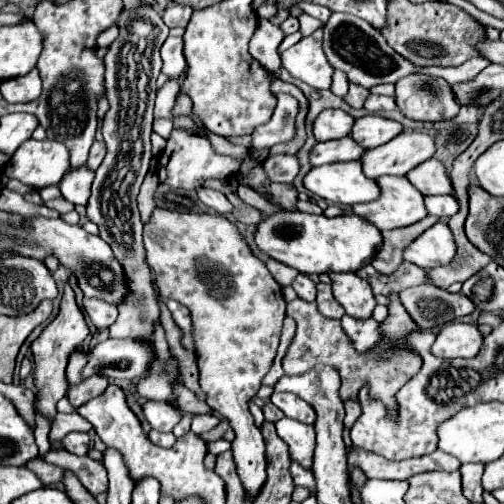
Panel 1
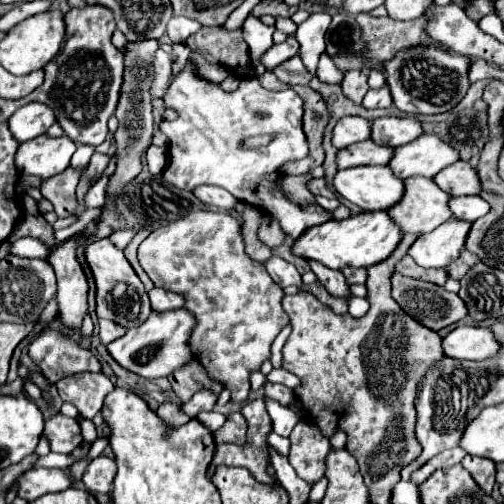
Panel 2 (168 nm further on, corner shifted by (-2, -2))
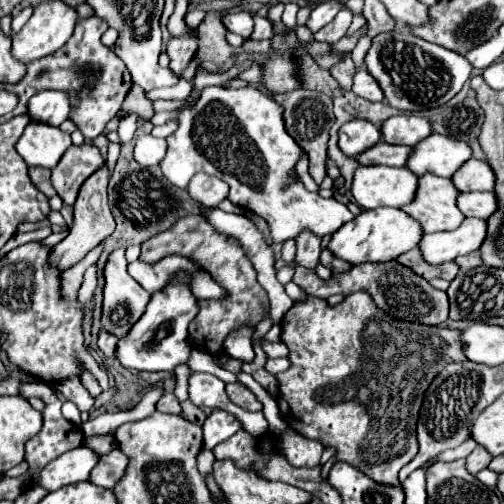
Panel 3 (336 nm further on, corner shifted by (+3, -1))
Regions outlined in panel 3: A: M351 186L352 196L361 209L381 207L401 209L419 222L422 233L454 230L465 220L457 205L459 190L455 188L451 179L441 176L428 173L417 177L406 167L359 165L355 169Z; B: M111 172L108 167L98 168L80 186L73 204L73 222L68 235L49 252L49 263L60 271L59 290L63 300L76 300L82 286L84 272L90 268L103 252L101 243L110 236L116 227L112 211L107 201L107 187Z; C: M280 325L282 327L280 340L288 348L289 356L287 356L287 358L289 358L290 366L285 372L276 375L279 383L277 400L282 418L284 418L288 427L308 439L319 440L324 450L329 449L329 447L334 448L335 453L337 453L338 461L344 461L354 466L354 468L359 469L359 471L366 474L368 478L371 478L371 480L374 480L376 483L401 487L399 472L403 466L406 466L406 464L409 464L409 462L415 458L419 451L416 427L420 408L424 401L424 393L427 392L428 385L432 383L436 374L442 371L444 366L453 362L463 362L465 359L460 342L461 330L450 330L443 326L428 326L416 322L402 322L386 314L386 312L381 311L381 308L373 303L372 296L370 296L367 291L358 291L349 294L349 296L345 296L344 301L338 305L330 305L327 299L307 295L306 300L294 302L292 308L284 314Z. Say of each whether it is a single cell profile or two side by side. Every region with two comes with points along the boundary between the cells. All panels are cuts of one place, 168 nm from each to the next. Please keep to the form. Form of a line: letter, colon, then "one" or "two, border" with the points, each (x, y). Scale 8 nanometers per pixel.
A: two, border (419, 177), (413, 198), (401, 208)
B: two, border (100, 245), (98, 244), (93, 247), (74, 265), (60, 272)
C: one

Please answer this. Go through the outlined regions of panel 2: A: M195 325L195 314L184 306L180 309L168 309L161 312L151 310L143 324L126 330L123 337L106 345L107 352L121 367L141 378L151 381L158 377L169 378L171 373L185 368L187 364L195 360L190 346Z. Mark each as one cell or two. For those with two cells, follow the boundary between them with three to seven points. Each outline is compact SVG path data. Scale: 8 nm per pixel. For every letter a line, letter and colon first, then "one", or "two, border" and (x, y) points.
A: one

